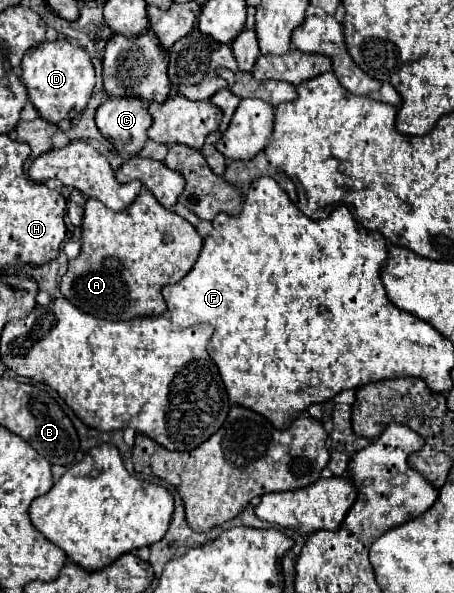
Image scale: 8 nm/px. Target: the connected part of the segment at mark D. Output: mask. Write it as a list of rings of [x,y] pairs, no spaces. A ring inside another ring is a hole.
[[[69,40],[41,42],[23,56],[21,82],[27,88],[29,100],[39,110],[41,118],[45,118],[51,124],[57,124],[61,120],[73,120],[85,110],[93,94],[95,70],[89,54],[73,46]]]

